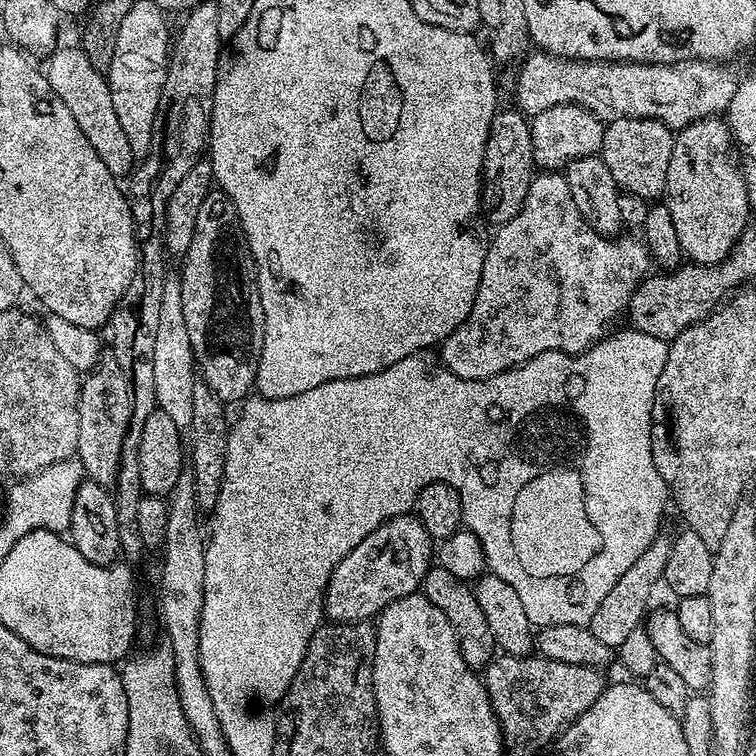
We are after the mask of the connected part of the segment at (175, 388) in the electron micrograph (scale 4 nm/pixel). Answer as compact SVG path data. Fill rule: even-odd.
M165 275L162 306L158 310L158 330L152 336L152 345L154 346L154 394L157 409L165 412L174 421L174 426L188 430L194 415L194 386L198 382L198 369L194 350L190 346L190 334L186 330L186 318L182 315L182 286L179 275Z

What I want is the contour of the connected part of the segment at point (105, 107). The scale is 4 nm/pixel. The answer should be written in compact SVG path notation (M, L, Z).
M79 46L57 47L47 57L47 60L46 75L54 94L58 94L58 98L62 98L62 102L66 102L66 110L70 110L70 114L74 114L74 122L78 122L78 126L82 130L82 134L86 134L90 146L94 146L98 158L102 158L102 162L106 162L106 170L110 170L110 174L114 174L117 178L127 177L134 168L134 160L132 164L134 150L130 146L128 132L122 130L120 115L114 111L112 89L105 73L90 66L90 58L86 58L83 48Z

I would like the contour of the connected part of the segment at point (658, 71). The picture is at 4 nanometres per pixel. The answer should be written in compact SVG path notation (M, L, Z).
M532 50L524 56L520 66L520 73L516 76L515 107L529 118L542 114L542 110L550 110L550 106L581 104L605 122L618 118L650 118L673 130L727 113L738 83L738 76L728 69L731 67L727 63L691 58L675 64L630 64L622 60L567 60Z

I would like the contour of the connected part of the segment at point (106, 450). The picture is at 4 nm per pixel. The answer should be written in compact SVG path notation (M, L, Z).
M105 355L97 366L83 377L80 386L80 417L76 456L87 479L105 486L117 483L120 475L122 442L128 433L132 417L132 382L128 369L114 357Z

